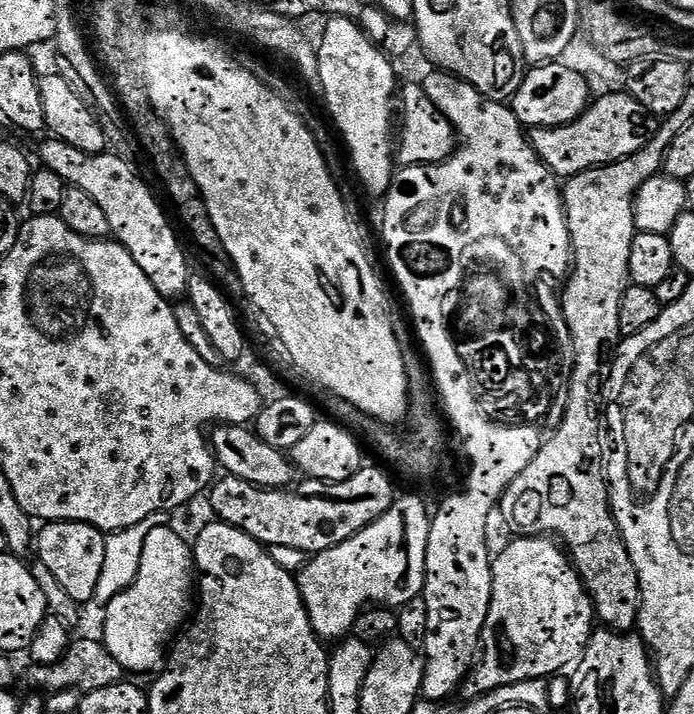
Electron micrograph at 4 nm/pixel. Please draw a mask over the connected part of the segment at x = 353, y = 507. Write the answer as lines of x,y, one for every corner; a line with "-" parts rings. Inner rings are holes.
361,466
353,476
337,484
305,479
304,485
290,488
259,488
237,476
221,475
221,480
210,488
215,519
250,534
269,549
294,546
294,550
309,554
325,552
370,526
397,499
391,478
380,468
368,467

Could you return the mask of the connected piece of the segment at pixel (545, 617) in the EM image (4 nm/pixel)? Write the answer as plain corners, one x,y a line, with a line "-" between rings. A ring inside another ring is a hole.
525,535
516,539
520,540
510,541
500,553
495,553
492,561
492,597
486,635
482,640
482,655
474,668
475,691
480,694
514,682
552,678
563,673
560,672
563,668
571,669
584,657
594,631
592,623
598,620
583,578
567,551
555,539

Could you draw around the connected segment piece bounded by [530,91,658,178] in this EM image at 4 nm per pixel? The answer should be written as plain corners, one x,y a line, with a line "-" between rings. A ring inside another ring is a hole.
627,91
596,96
589,103
585,112
574,122
563,124
557,128
534,128
531,129
530,139
538,158
546,162
546,166
558,178
571,178
590,171
591,168
602,168
606,164
616,164
620,160
627,160
635,152
641,152
656,135
658,127
657,117
646,110

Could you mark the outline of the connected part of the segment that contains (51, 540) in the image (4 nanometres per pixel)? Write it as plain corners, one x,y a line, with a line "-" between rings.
73,520
48,522
41,528
44,529
41,532
39,529
34,540
35,551
37,553
40,551
39,563
44,564
46,570
54,574
54,578
58,578
58,583
66,590
66,594
70,594
70,598
74,598
74,602
78,602
81,606
88,606
88,603
91,605
96,598
98,578
102,578
102,562
106,562
105,533
89,524
75,524

